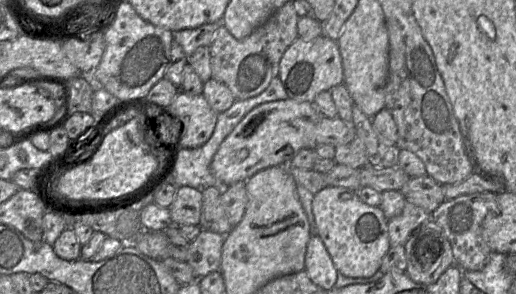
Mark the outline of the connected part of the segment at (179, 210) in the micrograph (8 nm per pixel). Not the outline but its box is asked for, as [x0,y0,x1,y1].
[169,187,202,226]

